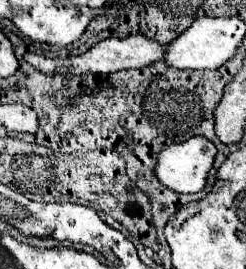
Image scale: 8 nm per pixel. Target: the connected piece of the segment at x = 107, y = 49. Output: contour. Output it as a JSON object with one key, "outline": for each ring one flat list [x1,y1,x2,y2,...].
{"outline":[[131,35,127,39,105,39,101,43,97,43,95,47,91,47,87,53,77,55,77,57,67,57,67,59,49,59,49,57,41,57,41,55,33,55,27,53,23,59,35,67,37,71,45,73,45,75,53,75,53,73,73,73,73,75,83,75,83,73,97,73,97,75,107,75,113,71,121,71,121,69,139,69,145,67,149,63,161,61,161,57,165,55,165,45,155,43,143,35]]}

